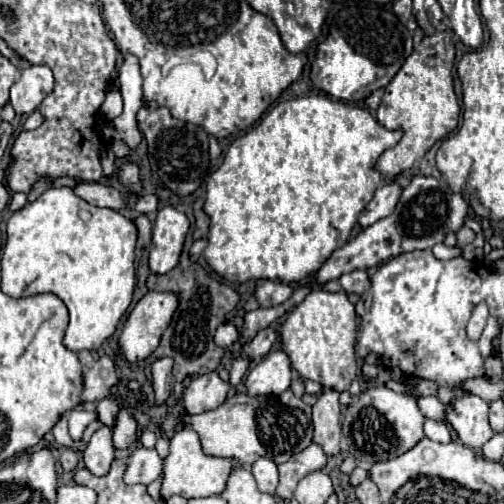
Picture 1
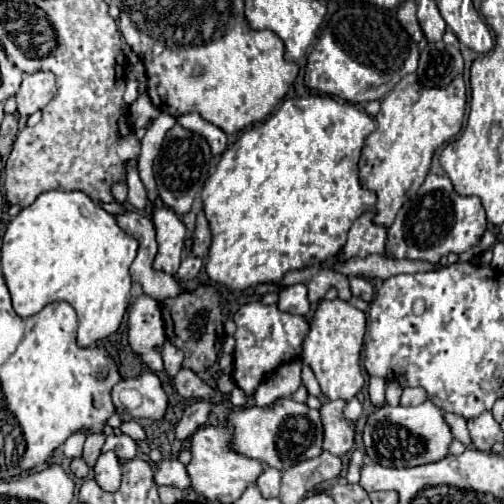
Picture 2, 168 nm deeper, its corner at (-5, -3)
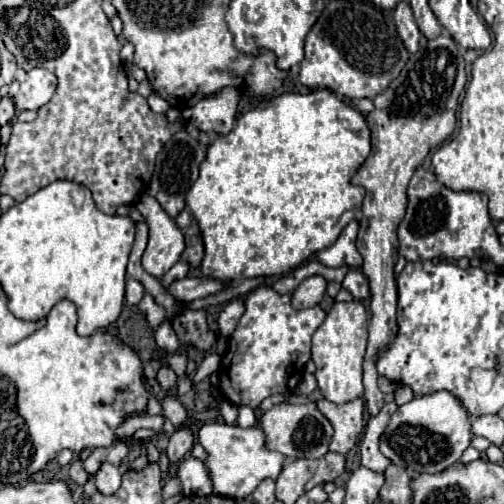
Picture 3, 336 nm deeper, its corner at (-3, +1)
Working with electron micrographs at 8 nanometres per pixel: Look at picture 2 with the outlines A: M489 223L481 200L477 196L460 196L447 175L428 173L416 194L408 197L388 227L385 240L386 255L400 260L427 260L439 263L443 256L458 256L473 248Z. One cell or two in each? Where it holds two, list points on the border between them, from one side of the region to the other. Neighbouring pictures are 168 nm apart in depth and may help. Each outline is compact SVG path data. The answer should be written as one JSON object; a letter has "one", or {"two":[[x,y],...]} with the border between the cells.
{"A":"one"}

